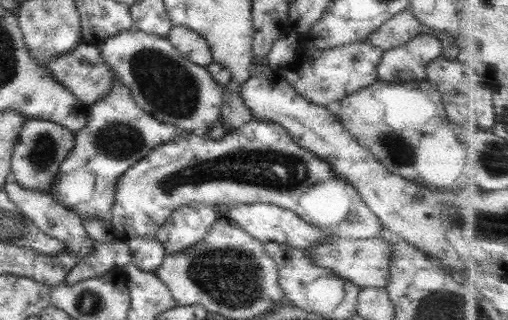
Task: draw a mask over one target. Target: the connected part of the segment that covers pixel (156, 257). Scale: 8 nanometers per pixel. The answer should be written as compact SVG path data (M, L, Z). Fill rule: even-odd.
M155 235L136 236L126 241L136 267L150 273L154 273L160 267L166 255L166 249Z

